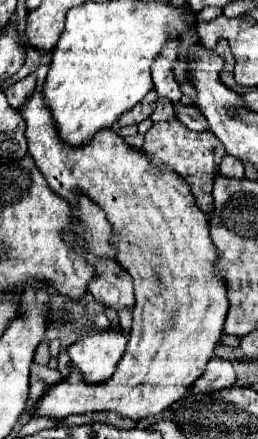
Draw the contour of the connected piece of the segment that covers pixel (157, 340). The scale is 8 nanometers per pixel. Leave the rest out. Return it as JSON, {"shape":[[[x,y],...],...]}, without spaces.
{"shape":[[[37,88],[31,100],[27,100],[27,106],[23,106],[21,114],[27,122],[25,136],[29,142],[29,154],[33,156],[41,174],[47,178],[51,190],[55,194],[61,194],[61,198],[65,198],[69,204],[77,202],[75,194],[85,194],[95,204],[103,206],[103,212],[115,232],[115,262],[133,278],[137,300],[133,310],[131,338],[127,342],[123,358],[117,364],[115,374],[99,386],[87,386],[87,382],[83,382],[83,378],[79,378],[79,374],[75,374],[73,370],[65,380],[47,388],[45,396],[39,400],[37,416],[61,420],[71,414],[113,410],[117,414],[141,420],[151,414],[159,414],[167,410],[173,402],[183,398],[191,384],[199,378],[199,374],[203,374],[223,332],[223,322],[227,314],[227,292],[223,292],[223,280],[215,276],[213,270],[217,254],[215,244],[209,236],[207,216],[195,206],[195,198],[189,186],[175,172],[159,170],[159,166],[149,162],[143,152],[129,148],[115,130],[95,134],[91,144],[79,148],[67,146],[59,138],[53,118],[43,104],[41,88]]]}

